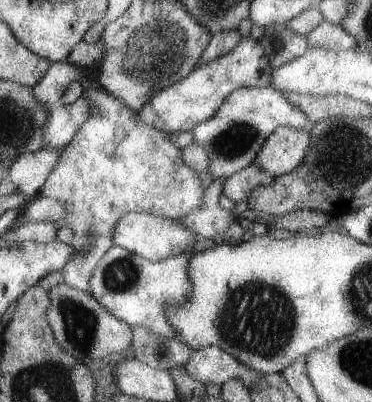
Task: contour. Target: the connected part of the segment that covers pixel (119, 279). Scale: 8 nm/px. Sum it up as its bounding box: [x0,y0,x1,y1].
[89,246,194,337]

